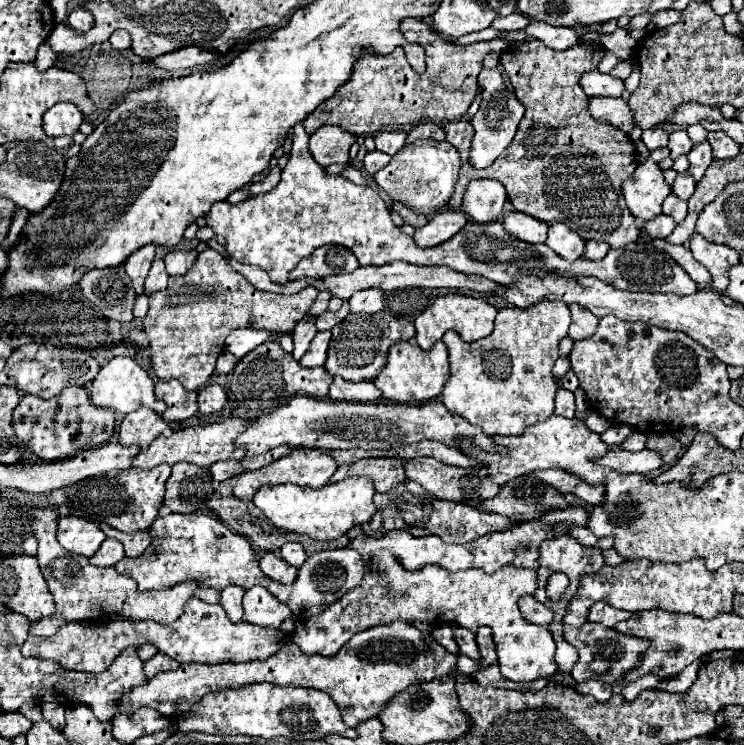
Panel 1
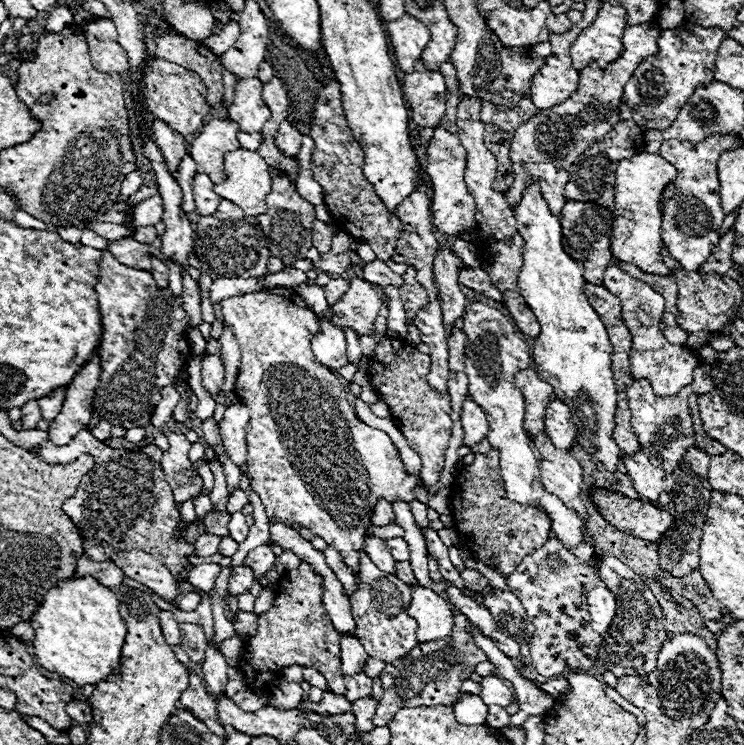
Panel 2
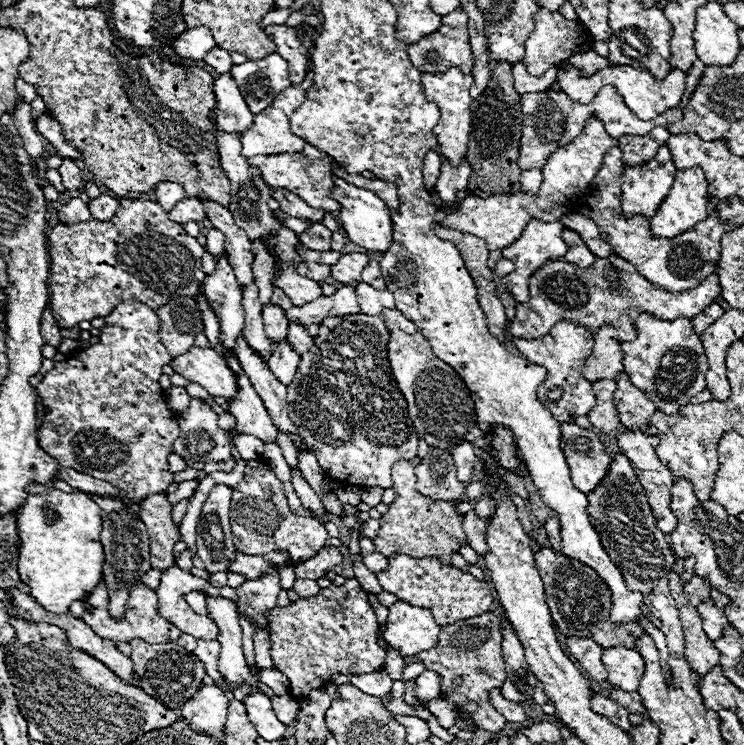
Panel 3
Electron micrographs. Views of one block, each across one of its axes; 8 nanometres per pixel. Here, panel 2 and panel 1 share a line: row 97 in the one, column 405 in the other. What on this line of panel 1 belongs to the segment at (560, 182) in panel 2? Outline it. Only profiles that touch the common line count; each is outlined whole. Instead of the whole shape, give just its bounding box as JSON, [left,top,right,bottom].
[292,552,556,684]

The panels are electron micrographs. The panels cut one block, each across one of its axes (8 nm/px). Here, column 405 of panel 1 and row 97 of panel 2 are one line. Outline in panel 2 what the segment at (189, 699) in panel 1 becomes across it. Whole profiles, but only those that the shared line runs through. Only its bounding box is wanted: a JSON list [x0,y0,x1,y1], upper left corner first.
[622,22,726,130]

